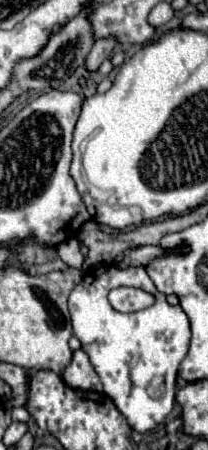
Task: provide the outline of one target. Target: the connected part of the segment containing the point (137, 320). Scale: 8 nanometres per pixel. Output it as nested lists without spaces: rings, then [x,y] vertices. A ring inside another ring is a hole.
[[[114,265],[97,266],[73,288],[69,300],[73,336],[79,338],[81,348],[99,374],[105,394],[115,402],[117,410],[127,418],[127,424],[135,432],[143,434],[153,430],[167,418],[175,404],[177,368],[187,356],[191,340],[187,314],[181,306],[171,306],[165,300],[165,294],[157,292],[141,266],[125,270]],[[119,286],[133,286],[151,292],[155,296],[155,304],[133,314],[119,314],[107,300],[109,290]]]

